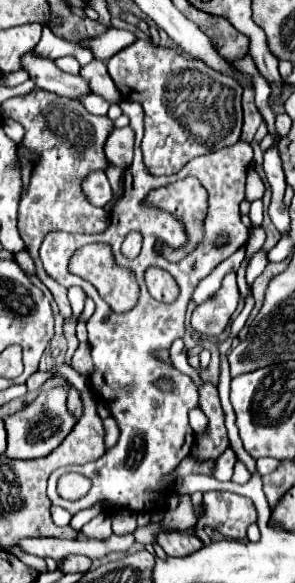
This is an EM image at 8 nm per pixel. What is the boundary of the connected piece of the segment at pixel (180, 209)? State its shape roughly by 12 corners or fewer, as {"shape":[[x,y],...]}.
{"shape":[[186,177],[148,195],[180,215],[190,235],[182,249],[164,247],[180,261],[202,243],[208,195],[196,177]]}

